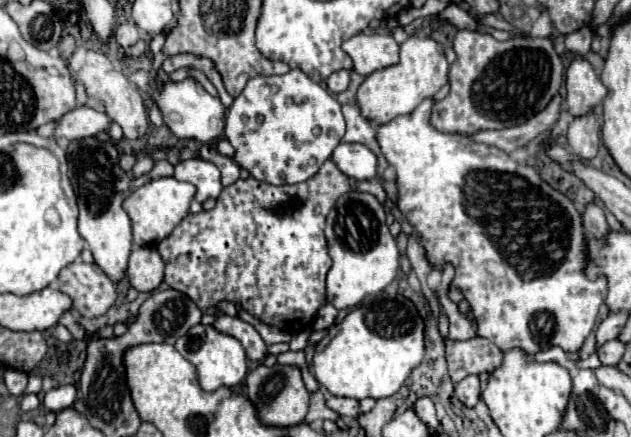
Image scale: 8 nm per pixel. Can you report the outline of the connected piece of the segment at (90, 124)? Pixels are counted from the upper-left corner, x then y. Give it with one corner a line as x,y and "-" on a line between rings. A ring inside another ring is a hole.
78,107
68,111
60,121
56,121
54,137
56,139
66,137
68,141
78,141
106,131
108,125
110,117
106,113
98,113
90,107

